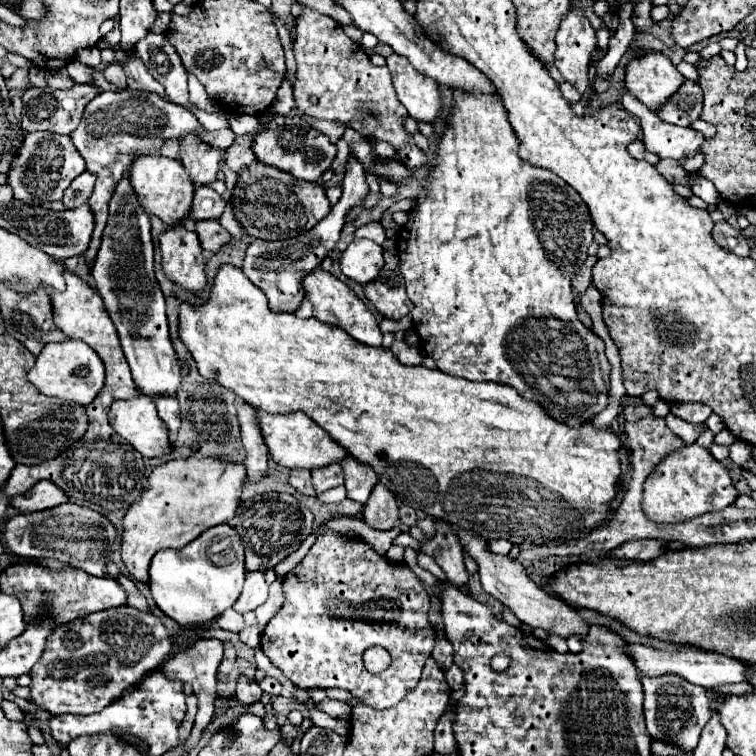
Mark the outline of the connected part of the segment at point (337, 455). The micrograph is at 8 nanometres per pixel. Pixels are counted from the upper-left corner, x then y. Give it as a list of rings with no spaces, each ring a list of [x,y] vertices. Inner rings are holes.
[[[258,410],[258,414],[260,414],[262,436],[276,464],[286,468],[314,470],[314,468],[326,468],[346,458],[346,450],[334,444],[332,438],[320,426],[314,426],[314,422],[306,418],[306,414],[266,414],[264,410]]]

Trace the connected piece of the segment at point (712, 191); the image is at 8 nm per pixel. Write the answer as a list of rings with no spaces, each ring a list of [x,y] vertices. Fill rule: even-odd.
[[[694,178],[694,184],[692,184],[692,192],[694,192],[694,196],[698,196],[698,198],[702,198],[706,204],[718,204],[718,200],[720,200],[720,194],[718,194],[718,190],[714,188],[714,184],[712,182],[708,182],[708,180],[702,180],[702,178]]]

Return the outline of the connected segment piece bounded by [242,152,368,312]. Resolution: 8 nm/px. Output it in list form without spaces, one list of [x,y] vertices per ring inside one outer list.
[[[350,152],[348,162],[346,162],[346,176],[342,182],[342,196],[332,206],[330,214],[324,220],[320,220],[310,232],[300,234],[298,238],[288,238],[280,242],[252,240],[252,244],[246,250],[242,272],[248,276],[248,280],[254,286],[258,286],[266,294],[272,312],[296,312],[300,308],[302,300],[306,298],[302,278],[310,274],[312,270],[316,270],[322,264],[322,260],[328,256],[328,252],[336,246],[348,210],[352,206],[358,206],[366,194],[368,194],[368,184],[364,178],[364,166]]]

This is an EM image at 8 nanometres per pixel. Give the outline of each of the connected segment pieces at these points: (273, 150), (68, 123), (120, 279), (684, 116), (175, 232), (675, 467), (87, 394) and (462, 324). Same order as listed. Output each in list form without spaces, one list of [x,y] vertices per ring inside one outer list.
[[[278,126],[268,128],[256,134],[254,146],[252,146],[256,158],[268,166],[274,166],[278,170],[290,172],[298,180],[318,180],[330,166],[336,156],[336,146],[330,142],[330,138],[316,128],[300,128],[300,126]]]
[[[74,84],[70,90],[52,90],[52,88],[28,88],[22,94],[22,120],[20,120],[20,128],[24,132],[36,132],[36,130],[48,130],[48,132],[56,132],[56,134],[70,134],[80,118],[82,118],[82,110],[86,106],[86,102],[90,102],[90,98],[96,96],[96,88],[94,86],[80,86]]]
[[[124,170],[110,200],[110,216],[104,228],[102,246],[92,266],[92,278],[118,330],[122,350],[140,392],[150,398],[156,398],[158,394],[176,394],[180,384],[180,362],[170,342],[164,294],[154,276],[150,220],[132,190],[130,170]]]
[[[684,80],[684,84],[656,110],[656,116],[676,126],[690,126],[700,118],[702,90],[696,82]]]
[[[186,226],[166,230],[160,236],[160,252],[168,280],[192,294],[200,294],[206,288],[206,262],[196,232],[190,232]]]
[[[690,444],[678,450],[666,466],[658,466],[654,474],[646,480],[642,506],[646,516],[654,522],[684,522],[686,518],[694,518],[694,514],[704,514],[706,510],[722,510],[738,498],[738,490],[732,484],[728,470],[712,458],[712,454],[698,446]]]
[[[68,338],[62,344],[44,346],[42,354],[36,358],[34,368],[28,372],[28,380],[46,396],[88,406],[104,386],[104,364],[88,344]]]
[[[454,88],[452,92],[452,110],[446,116],[446,130],[438,142],[436,160],[426,178],[426,192],[420,192],[416,206],[408,212],[410,220],[398,234],[398,268],[402,272],[402,278],[406,280],[406,290],[414,304],[410,312],[414,330],[422,338],[422,348],[426,350],[426,354],[436,360],[438,370],[468,380],[490,380],[498,384],[508,384],[516,388],[518,394],[522,394],[524,398],[540,402],[552,418],[570,426],[582,424],[584,420],[590,420],[594,412],[602,412],[606,408],[610,392],[610,362],[604,356],[604,342],[578,320],[570,288],[570,280],[574,272],[584,264],[586,250],[594,240],[590,212],[586,210],[586,204],[582,202],[578,192],[574,192],[572,186],[562,182],[562,178],[558,178],[550,170],[532,166],[518,156],[518,138],[514,138],[514,130],[508,122],[508,112],[496,92],[482,96],[472,96],[458,88]]]

